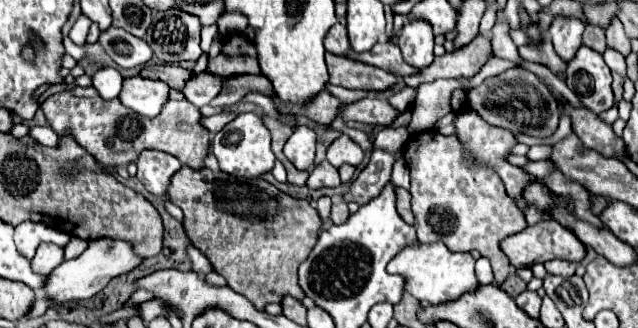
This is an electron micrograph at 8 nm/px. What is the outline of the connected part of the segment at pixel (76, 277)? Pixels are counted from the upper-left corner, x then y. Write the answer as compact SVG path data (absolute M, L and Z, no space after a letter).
M117 238L93 240L93 242L89 242L89 248L79 258L63 262L57 270L53 270L43 292L45 292L45 296L53 298L57 304L67 302L67 300L91 298L97 292L101 292L113 278L135 270L137 266L141 266L141 262L143 262L143 258L133 250L131 242L117 240Z

